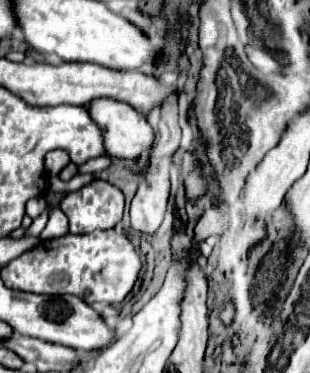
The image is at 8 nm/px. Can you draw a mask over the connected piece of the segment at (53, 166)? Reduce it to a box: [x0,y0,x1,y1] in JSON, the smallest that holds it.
[44,151,70,175]

